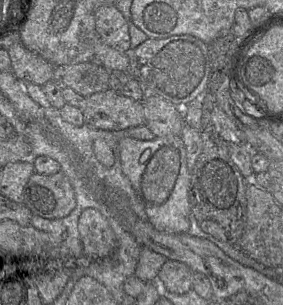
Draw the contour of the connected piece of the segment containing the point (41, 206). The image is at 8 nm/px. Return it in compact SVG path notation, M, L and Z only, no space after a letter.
M59 171L43 175L33 173L23 191L23 204L32 216L59 219L75 207L75 195L67 176Z

